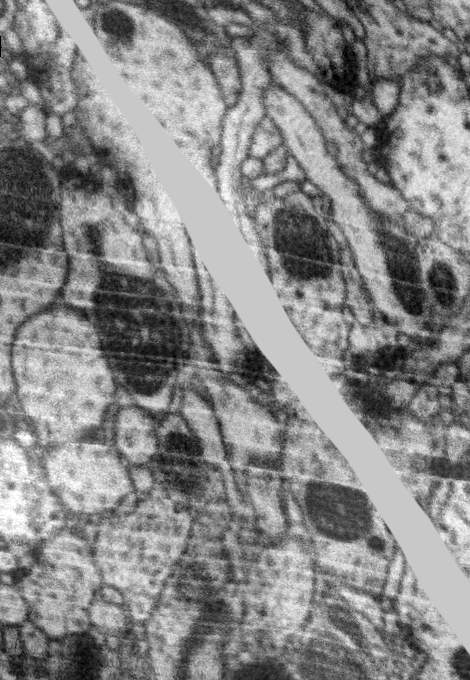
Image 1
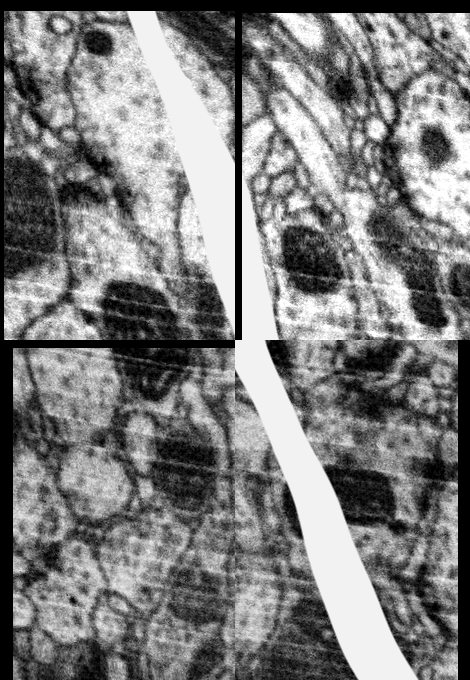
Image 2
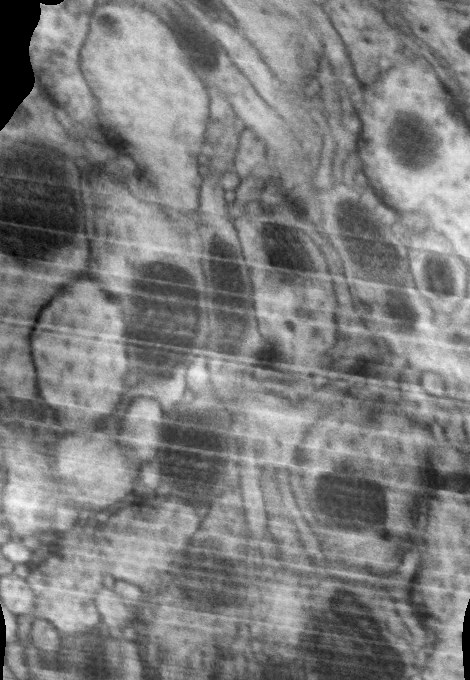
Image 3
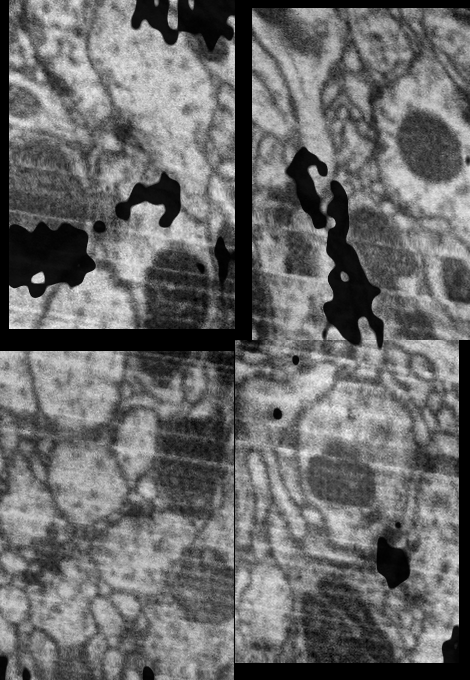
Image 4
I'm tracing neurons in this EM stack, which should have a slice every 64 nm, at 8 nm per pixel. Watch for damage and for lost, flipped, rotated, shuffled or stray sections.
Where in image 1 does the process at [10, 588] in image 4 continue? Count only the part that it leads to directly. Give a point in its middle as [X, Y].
[7, 603]

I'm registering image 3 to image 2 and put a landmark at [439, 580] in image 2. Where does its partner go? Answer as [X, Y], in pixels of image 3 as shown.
[429, 589]

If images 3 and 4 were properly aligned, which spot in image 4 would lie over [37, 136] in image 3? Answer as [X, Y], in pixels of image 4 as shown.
[46, 124]

